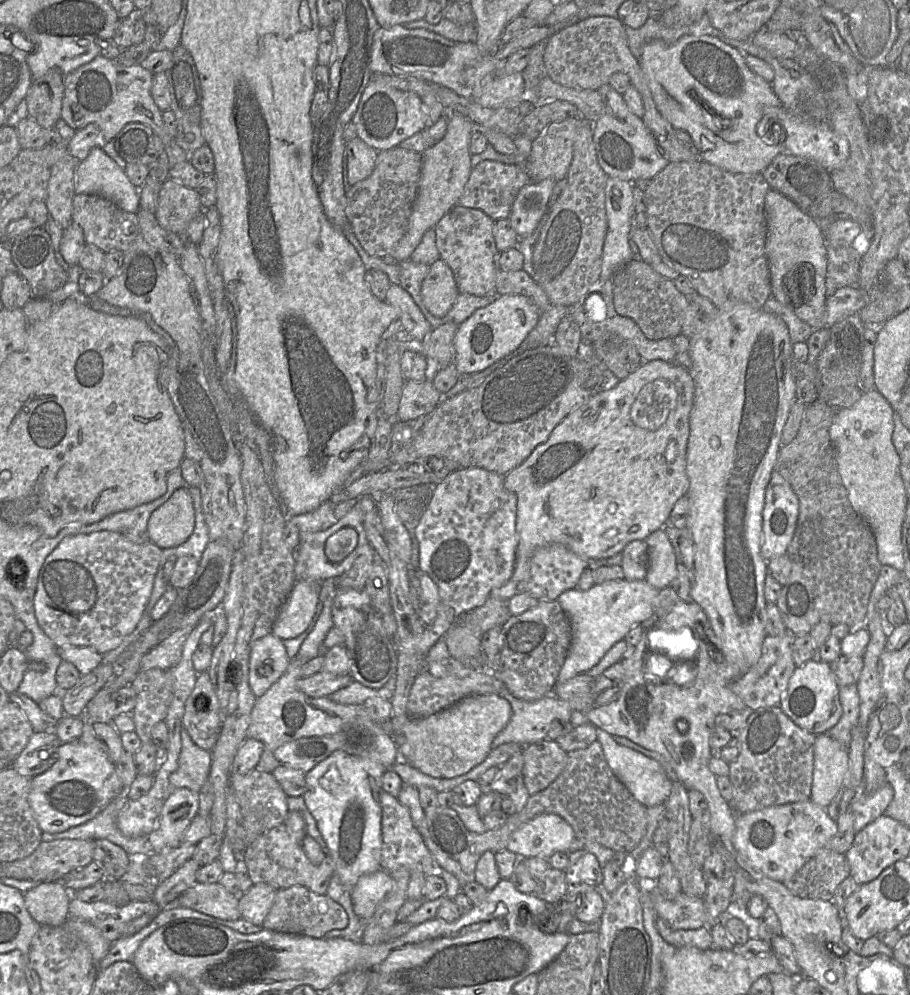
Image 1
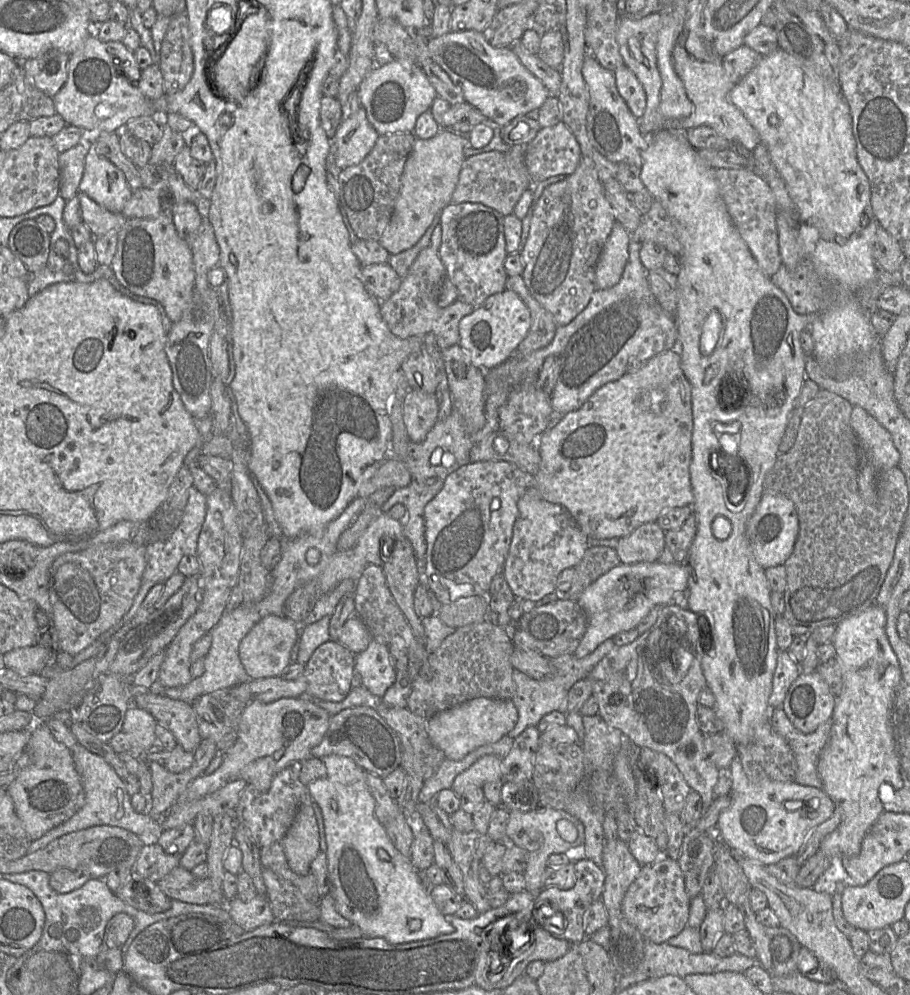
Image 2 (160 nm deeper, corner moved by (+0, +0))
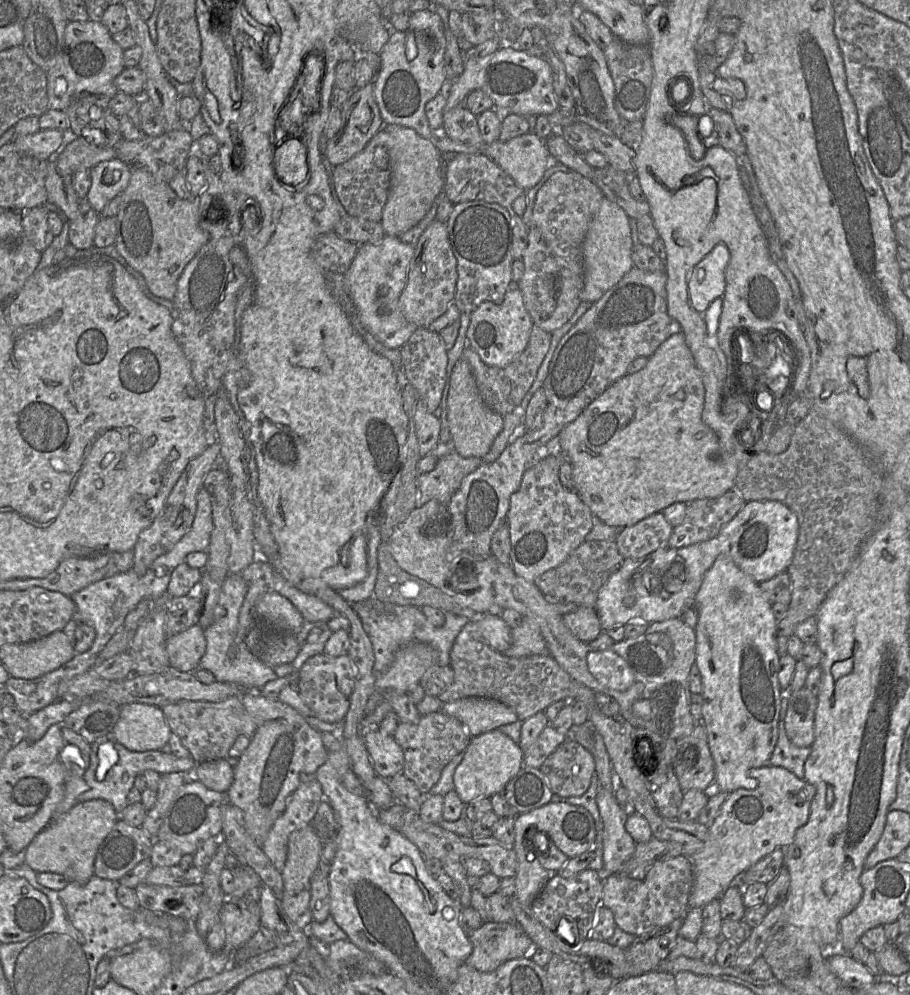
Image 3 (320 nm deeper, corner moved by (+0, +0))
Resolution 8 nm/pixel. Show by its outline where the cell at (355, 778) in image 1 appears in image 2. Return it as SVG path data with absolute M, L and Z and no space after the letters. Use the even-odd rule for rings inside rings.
M328 755L322 760L327 774L324 778L310 782L308 790L323 815L330 893L337 912L358 926L365 937L380 937L390 944L416 942L452 933L454 927L435 905L430 890L423 884L410 857L404 856L393 846L377 819L375 800L366 782L366 771L345 756Z

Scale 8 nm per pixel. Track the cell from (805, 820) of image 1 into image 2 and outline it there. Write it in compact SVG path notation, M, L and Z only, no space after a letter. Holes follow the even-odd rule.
M739 757L732 761L729 774L726 771L723 774L732 781L731 804L718 819L714 839L721 839L730 849L765 866L795 856L808 833L834 813L834 803L822 789L796 782L770 780L752 783Z

